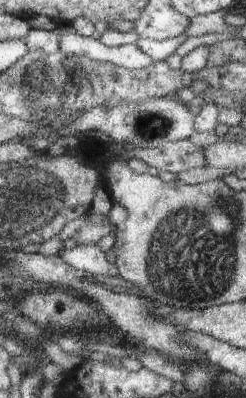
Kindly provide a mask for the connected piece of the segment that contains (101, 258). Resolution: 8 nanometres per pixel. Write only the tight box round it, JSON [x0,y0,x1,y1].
[59,243,120,276]

